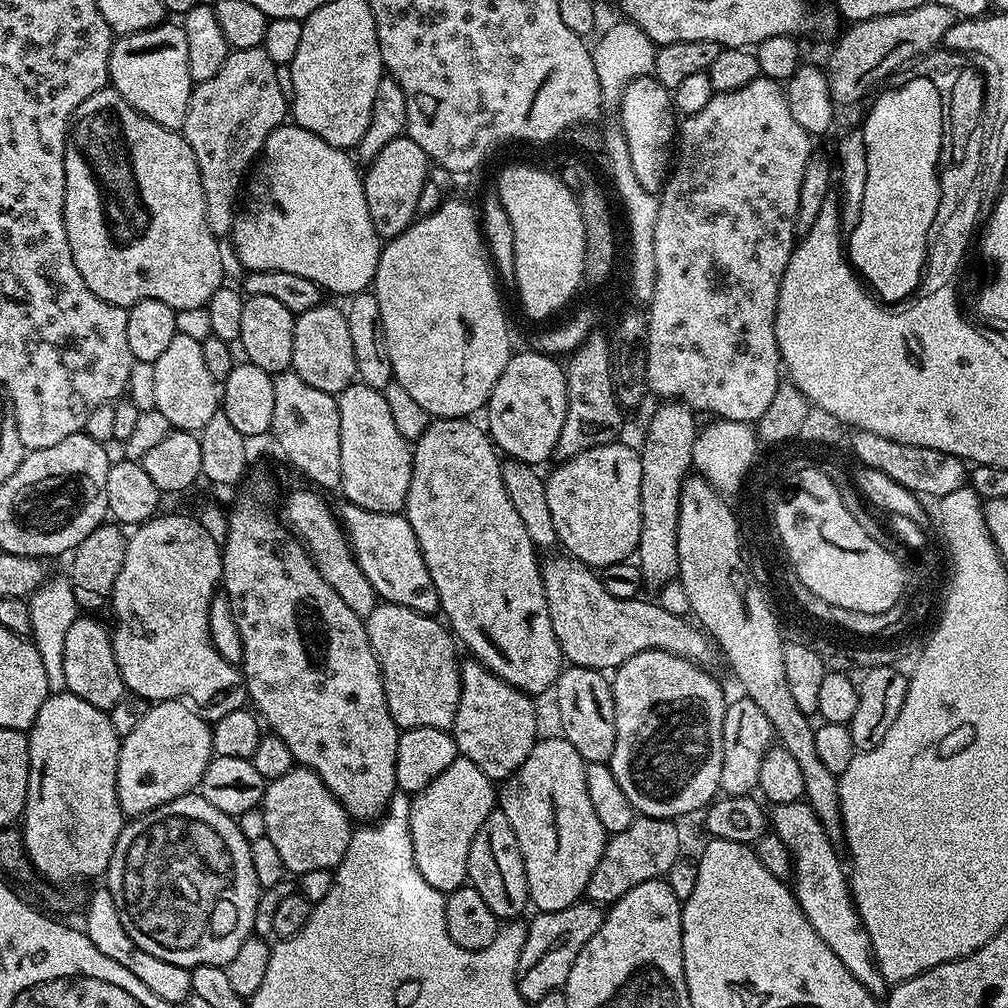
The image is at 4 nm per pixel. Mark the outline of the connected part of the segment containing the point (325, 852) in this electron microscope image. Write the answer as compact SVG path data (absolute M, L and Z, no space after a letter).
M293 766L282 778L267 781L262 801L266 830L289 873L310 870L335 870L350 846L354 831L348 812L330 794L330 790L309 768Z

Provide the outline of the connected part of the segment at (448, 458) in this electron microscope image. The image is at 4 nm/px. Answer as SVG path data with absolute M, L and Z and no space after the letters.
M436 418L429 423L428 429L415 440L412 448L412 477L410 478L406 515L418 538L418 546L422 550L426 570L430 570L430 578L434 578L434 590L438 590L438 598L440 599L439 611L444 612L443 619L453 637L463 647L465 644L472 651L469 653L489 668L495 676L502 678L520 692L537 694L536 692L544 692L547 688L549 691L555 685L562 671L562 657L554 634L554 626L550 626L550 610L546 606L544 583L540 577L542 564L539 559L536 561L538 549L532 543L530 534L526 534L526 526L522 526L522 518L518 518L518 510L514 510L513 504L510 503L510 494L506 494L506 486L502 482L502 470L500 469L502 460L498 455L496 445L492 443L487 431L481 425L479 428L478 425L472 423L476 422L468 418L459 420Z

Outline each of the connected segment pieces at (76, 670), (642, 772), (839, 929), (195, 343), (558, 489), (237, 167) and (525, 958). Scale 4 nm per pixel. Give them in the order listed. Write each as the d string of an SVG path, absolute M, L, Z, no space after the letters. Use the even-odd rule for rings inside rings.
M84 614L77 615L74 626L66 634L66 654L62 654L62 670L66 670L66 689L78 698L111 710L126 695L124 679L118 670L116 655L112 649L109 629Z
M646 650L642 654L634 654L634 658L630 658L615 669L613 676L616 677L611 677L612 697L616 711L616 737L614 738L614 754L610 761L610 767L614 778L618 778L618 786L622 786L626 798L630 798L630 802L641 816L677 818L676 816L684 816L687 812L698 811L697 813L699 813L701 810L707 809L708 805L717 799L722 778L722 722L724 721L726 699L724 700L724 692L720 689L719 682L708 672L711 671L705 670L694 661L675 656L670 652Z
M795 800L789 804L778 804L770 812L770 828L778 838L782 838L792 855L792 871L794 873L794 895L800 903L802 914L818 930L818 938L834 950L834 954L862 986L872 996L883 997L889 991L889 981L878 970L874 950L870 942L870 934L862 922L852 899L852 890L846 868L840 865L840 856L836 853L837 845L826 834L822 822L814 814L814 810L804 800Z
M181 332L176 333L170 346L166 346L166 351L154 364L154 402L157 410L166 414L166 422L182 432L199 434L206 422L221 411L222 388L214 378L210 378L210 370L206 370L201 341Z
M613 442L582 450L574 458L557 463L552 473L547 473L544 489L550 514L554 518L556 539L567 555L581 560L593 570L601 570L614 563L627 561L637 551L642 530L642 462L639 451L628 444Z
M261 46L229 51L218 74L193 87L186 106L182 135L190 150L194 150L206 198L206 222L217 238L231 233L246 173L255 165L268 135L290 116L289 97L282 93L275 74L277 61L272 61L266 49Z
M577 902L557 912L536 912L533 920L527 921L528 933L518 958L516 972L517 988L522 998L535 1002L546 998L546 994L563 989L570 978L574 958L578 958L580 948L594 938L598 926L602 926L605 909L591 902Z

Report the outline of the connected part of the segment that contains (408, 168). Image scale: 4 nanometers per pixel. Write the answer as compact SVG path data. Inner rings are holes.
M405 134L386 142L386 146L378 150L367 168L363 173L364 193L374 230L381 238L402 234L417 219L416 207L420 204L420 195L424 192L424 183L428 180L428 168L430 169L428 156Z

